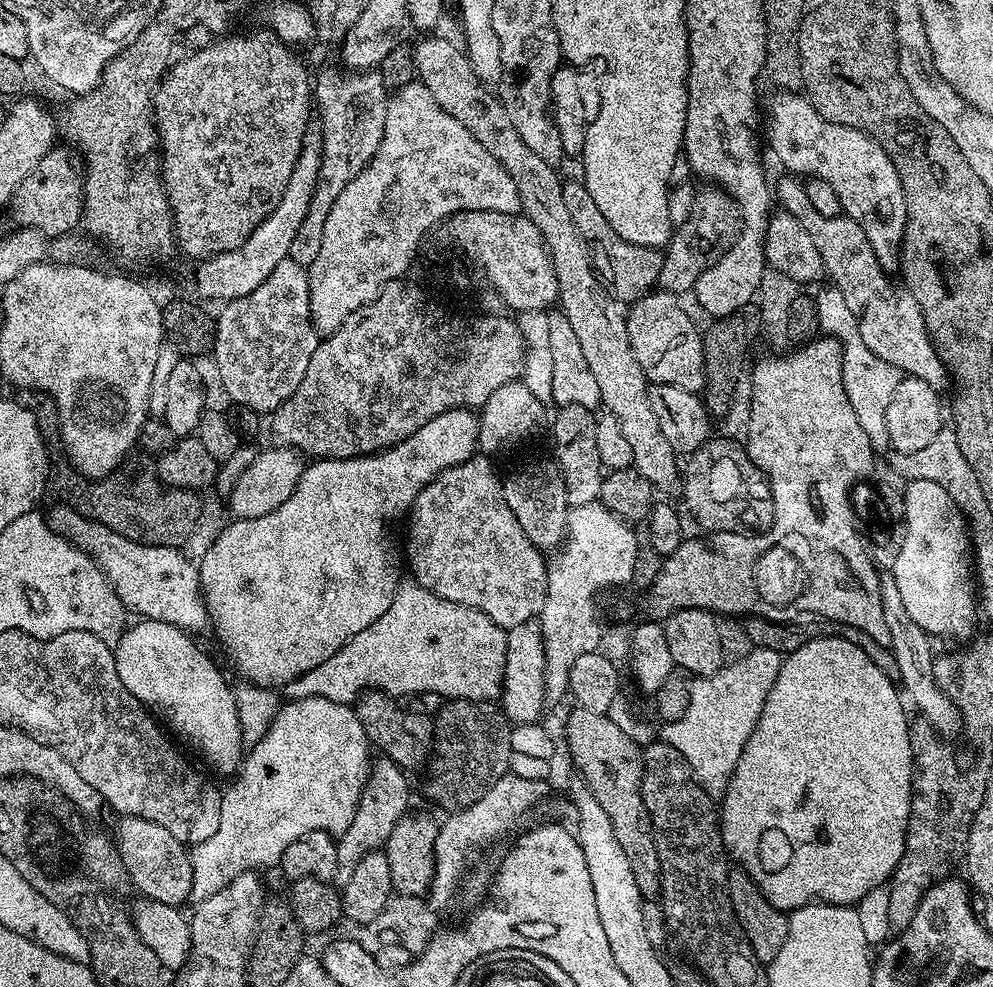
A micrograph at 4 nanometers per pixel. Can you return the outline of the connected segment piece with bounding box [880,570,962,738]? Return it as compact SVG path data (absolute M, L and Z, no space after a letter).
M884 570L880 572L880 593L882 594L882 614L886 614L886 626L890 629L890 638L892 639L890 647L894 654L894 658L898 662L898 670L900 671L898 677L899 683L902 685L902 688L902 683L904 683L905 689L903 688L903 691L906 693L906 696L906 691L908 691L909 697L907 696L907 699L910 701L910 704L910 699L912 699L913 706L924 715L921 716L923 723L929 724L929 726L932 727L932 731L939 734L941 737L952 738L948 736L954 735L955 732L957 735L962 728L960 711L958 710L956 703L944 693L934 678L934 666L932 665L934 651L932 652L931 644L933 641L930 639L929 634L924 632L922 626L918 626L918 623L910 618L909 611L907 611L906 607L902 604L901 591L898 590L898 585L895 582L895 578L891 571Z

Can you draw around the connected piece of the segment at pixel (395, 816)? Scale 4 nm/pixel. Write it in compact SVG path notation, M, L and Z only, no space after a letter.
M382 756L373 761L368 782L360 795L354 818L351 819L351 824L346 831L340 834L336 843L338 870L335 872L334 882L339 887L343 888L347 882L350 882L355 867L366 854L385 845L394 826L407 813L410 786L406 776L407 773L388 757Z

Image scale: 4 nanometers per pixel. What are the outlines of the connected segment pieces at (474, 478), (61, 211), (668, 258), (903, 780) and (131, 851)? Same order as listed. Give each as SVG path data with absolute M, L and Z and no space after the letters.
M477 454L467 459L466 462L460 463L458 466L448 467L446 470L439 472L422 491L419 492L415 502L410 506L410 524L408 526L408 556L406 552L406 560L410 562L412 570L411 575L416 583L430 590L438 597L446 598L456 604L470 606L478 609L482 613L486 613L490 619L507 630L523 624L526 621L537 619L540 615L542 607L546 602L548 594L548 562L545 562L545 556L541 549L536 548L528 538L526 538L522 526L518 525L518 520L514 517L514 512L510 510L510 506L506 504L503 491L503 481L497 476L487 455Z
M53 147L46 158L42 158L42 162L38 162L38 166L34 166L34 170L26 174L26 178L22 178L16 195L10 201L12 220L16 226L35 228L48 238L75 233L75 228L81 227L84 218L84 182L81 169L73 153L67 147L60 147Z
M704 186L697 191L690 206L689 216L681 224L675 225L671 239L663 251L662 268L657 285L666 292L676 295L693 291L697 278L716 259L719 259L740 235L740 208L736 201L719 186Z
M816 636L815 638L809 638L805 644L798 646L798 650L787 653L787 655L781 659L778 678L774 678L774 686L770 686L770 694L766 694L766 706L762 706L762 714L758 718L758 726L754 726L754 734L750 734L750 738L746 738L746 746L742 750L742 758L738 758L738 766L730 778L728 788L725 790L722 803L718 808L720 814L720 833L724 839L724 851L728 853L729 857L731 857L739 867L750 874L750 878L754 883L760 885L764 897L767 898L779 912L790 914L796 908L805 908L807 904L817 902L822 904L855 906L859 904L862 898L866 898L866 894L883 889L888 881L892 879L892 871L898 866L898 862L904 853L904 839L908 833L908 815L912 809L912 773L914 771L910 719L908 720L907 714L904 713L905 701L902 699L898 688L898 693L896 693L895 687L897 688L897 685L894 683L893 677L882 674L882 670L878 670L878 666L874 666L874 662L871 658L869 658L857 644L854 642L846 642L841 636Z
M121 815L117 820L120 821L116 824L116 836L114 835L116 853L126 866L131 887L135 891L137 888L141 897L177 906L183 905L183 900L187 901L192 895L192 861L186 845L178 838L174 838L174 834L170 834L170 830L166 830L166 826L158 826L158 822L126 815Z

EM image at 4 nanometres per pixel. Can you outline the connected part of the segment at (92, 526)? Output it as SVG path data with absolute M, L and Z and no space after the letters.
M56 502L52 509L47 509L46 519L48 524L59 536L64 536L72 544L87 552L98 567L107 576L112 584L114 594L124 604L129 613L136 618L157 620L172 624L176 628L183 628L189 634L197 634L205 627L209 627L208 607L204 604L204 592L200 589L200 569L183 556L180 548L167 548L166 546L150 546L142 542L134 542L130 538L122 538L122 534L114 534L102 522L94 522L82 514L78 514L73 508L63 502Z

